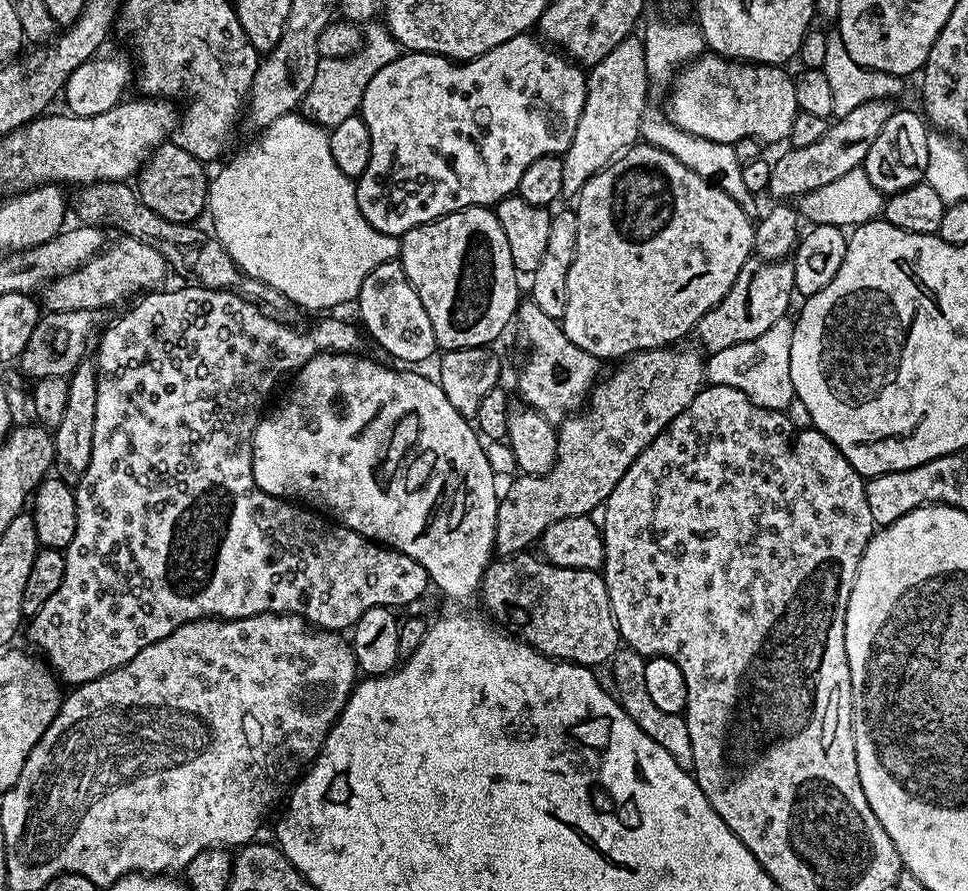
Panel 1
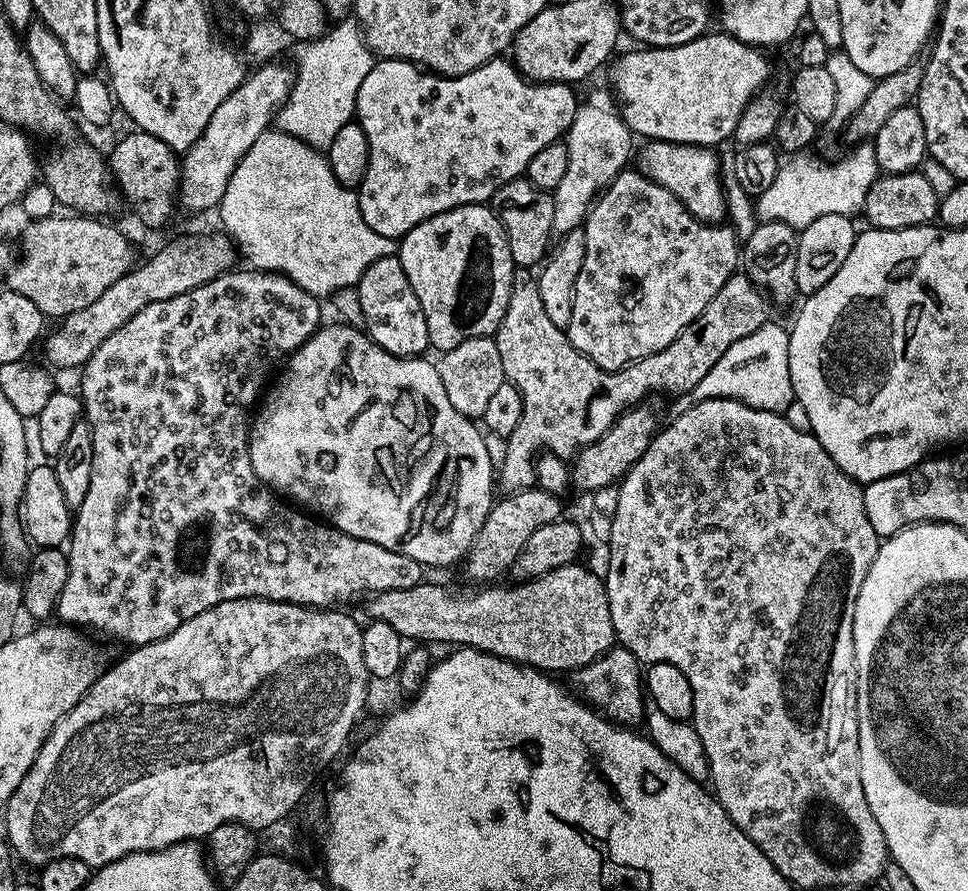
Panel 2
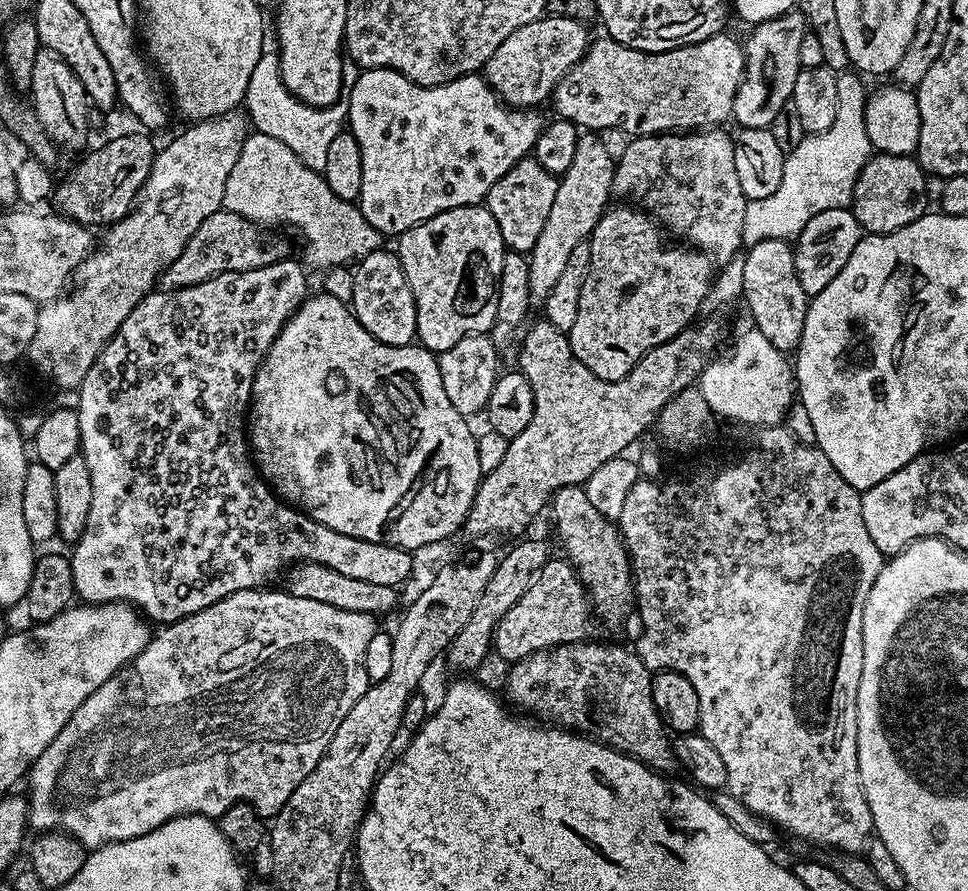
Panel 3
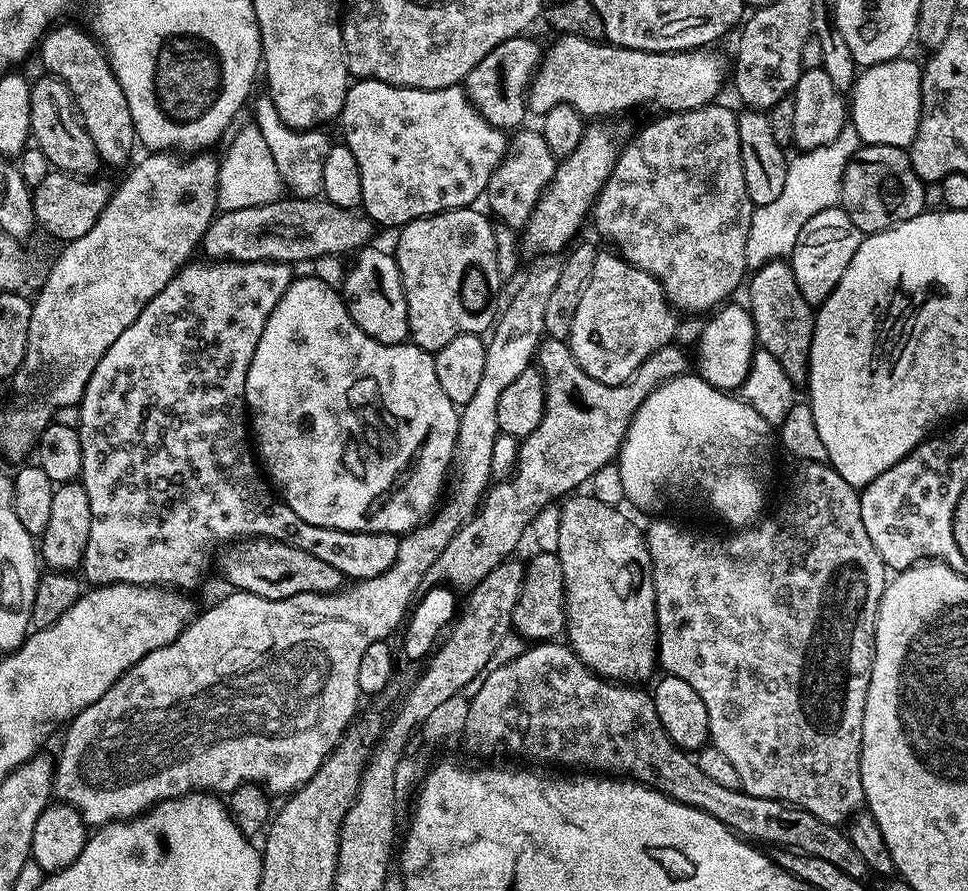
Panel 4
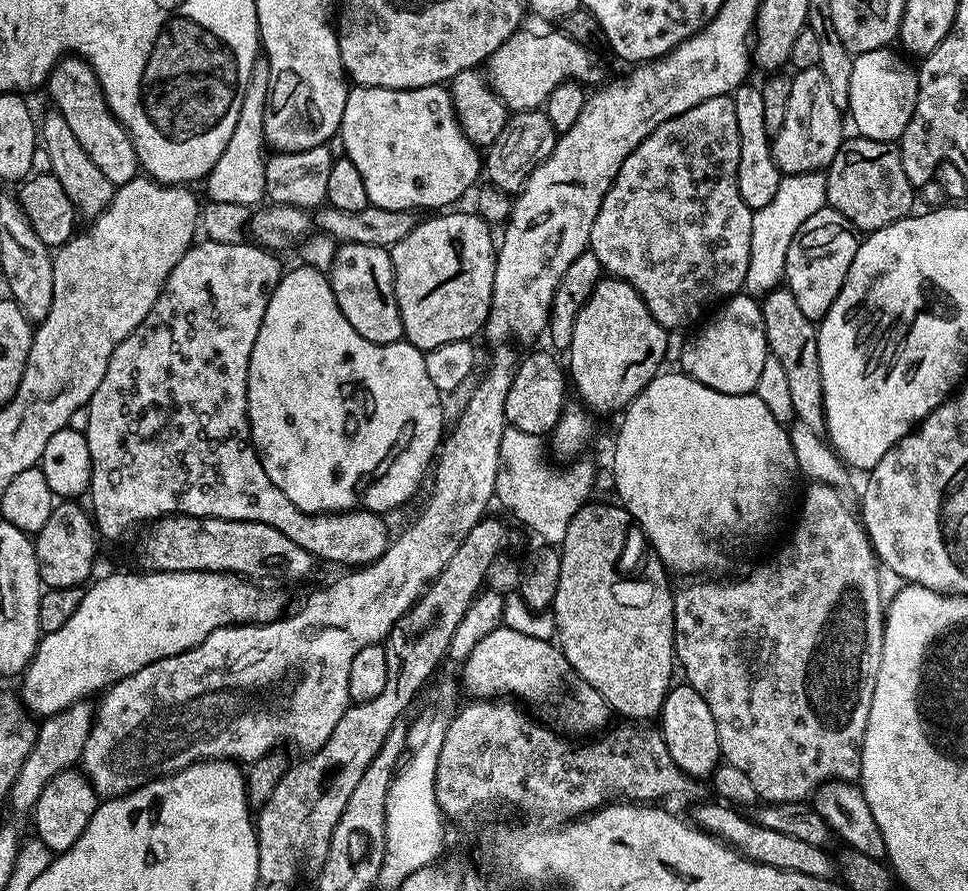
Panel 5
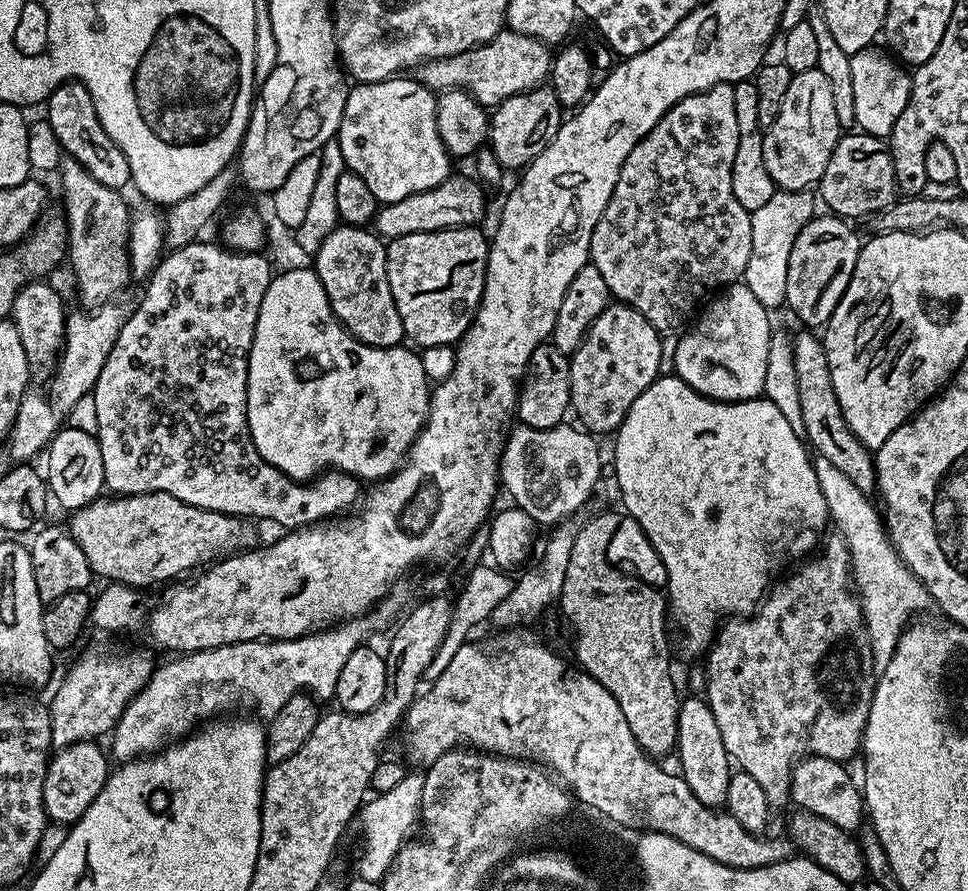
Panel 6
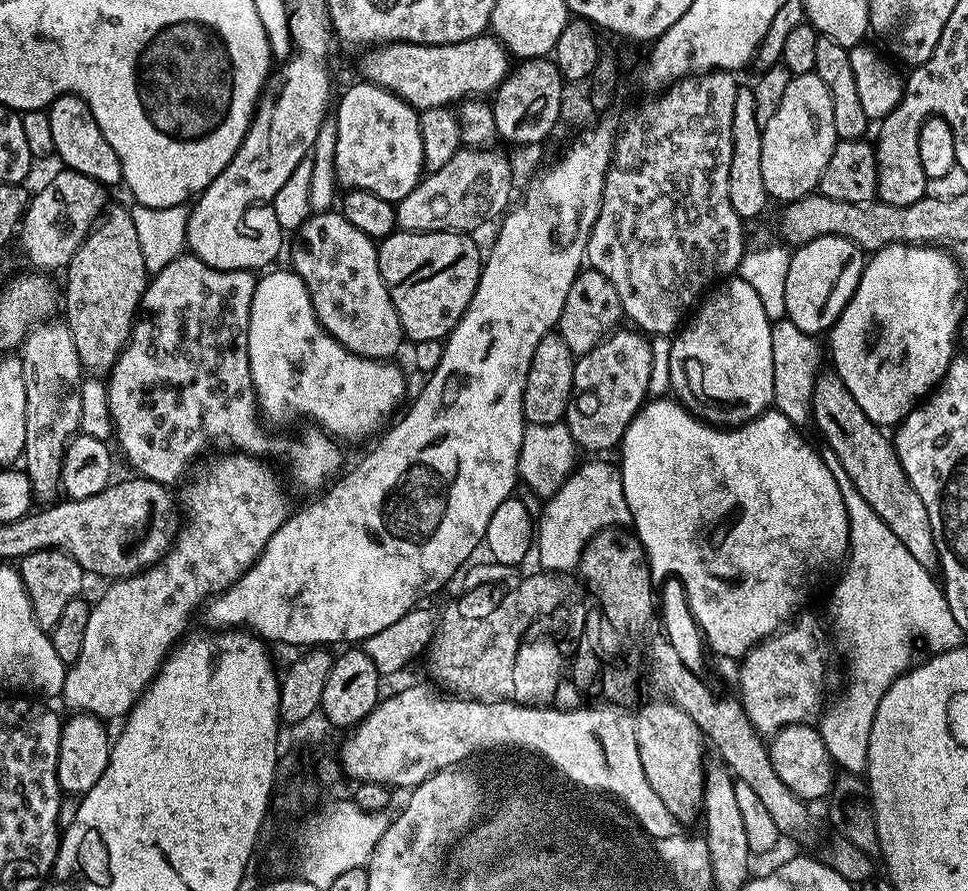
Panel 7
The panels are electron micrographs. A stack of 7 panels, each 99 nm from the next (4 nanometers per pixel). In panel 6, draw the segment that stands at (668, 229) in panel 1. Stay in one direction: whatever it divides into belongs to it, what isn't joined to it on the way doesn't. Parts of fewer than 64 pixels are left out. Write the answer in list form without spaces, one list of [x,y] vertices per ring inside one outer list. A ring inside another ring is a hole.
[[[609,303],[608,308],[602,310],[598,318],[594,318],[582,346],[578,346],[576,353],[570,357],[570,390],[572,391],[570,408],[574,416],[576,412],[577,418],[581,420],[579,423],[588,432],[615,433],[626,418],[630,406],[634,406],[638,394],[642,394],[658,379],[661,375],[659,370],[662,353],[661,337],[661,333],[657,332],[654,326],[650,326],[650,322],[646,322],[646,318],[642,318],[642,314],[638,314],[638,310],[634,310],[629,304]]]

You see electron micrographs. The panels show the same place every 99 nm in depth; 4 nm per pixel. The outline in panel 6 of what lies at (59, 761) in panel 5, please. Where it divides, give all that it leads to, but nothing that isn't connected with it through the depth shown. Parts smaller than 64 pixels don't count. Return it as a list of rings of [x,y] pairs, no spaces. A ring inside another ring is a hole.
[[[98,644],[90,647],[73,664],[48,702],[53,749],[59,750],[83,740],[99,741],[100,736],[109,735],[155,667],[156,662],[144,650],[112,652]]]

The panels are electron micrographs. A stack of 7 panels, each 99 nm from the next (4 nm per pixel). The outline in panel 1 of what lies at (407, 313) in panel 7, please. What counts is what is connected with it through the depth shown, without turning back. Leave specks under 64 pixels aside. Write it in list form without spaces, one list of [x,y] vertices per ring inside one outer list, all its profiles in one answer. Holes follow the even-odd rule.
[[[491,207],[464,208],[410,230],[400,237],[398,262],[404,267],[406,278],[414,286],[418,298],[422,298],[422,306],[426,306],[430,326],[434,326],[434,338],[441,349],[491,345],[491,340],[498,339],[508,324],[510,328],[513,323],[522,293],[516,281],[516,267],[510,262],[510,245],[506,243],[506,234],[502,234],[502,226]]]

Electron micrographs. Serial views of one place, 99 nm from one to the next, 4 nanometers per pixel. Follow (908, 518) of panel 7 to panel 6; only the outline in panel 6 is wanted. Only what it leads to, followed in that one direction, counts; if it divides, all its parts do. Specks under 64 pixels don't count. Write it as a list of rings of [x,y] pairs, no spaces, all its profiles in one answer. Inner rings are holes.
[[[800,330],[792,336],[794,372],[798,378],[798,398],[802,405],[802,426],[806,426],[806,440],[816,456],[826,458],[858,486],[869,494],[876,492],[876,462],[873,453],[850,430],[838,404],[838,394],[830,382],[830,362],[826,358],[824,341],[815,331]]]

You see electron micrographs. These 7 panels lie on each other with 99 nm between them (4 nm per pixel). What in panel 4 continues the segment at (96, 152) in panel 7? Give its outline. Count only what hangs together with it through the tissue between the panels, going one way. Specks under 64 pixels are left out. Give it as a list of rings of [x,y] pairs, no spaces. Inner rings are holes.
[[[64,23],[49,28],[38,45],[43,71],[57,76],[70,90],[80,121],[86,126],[86,134],[90,134],[90,142],[94,142],[101,161],[105,165],[127,165],[133,159],[132,151],[138,148],[130,102],[126,102],[126,94],[122,94],[122,86],[118,86],[118,78],[95,35],[88,30],[83,32],[76,24]]]

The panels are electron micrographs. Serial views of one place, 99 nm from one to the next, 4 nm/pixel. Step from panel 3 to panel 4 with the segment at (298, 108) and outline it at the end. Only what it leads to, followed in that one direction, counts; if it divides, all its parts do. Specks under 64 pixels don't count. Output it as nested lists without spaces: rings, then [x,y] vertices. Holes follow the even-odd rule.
[[[267,94],[258,96],[255,97],[257,100],[254,123],[258,130],[262,130],[262,138],[266,138],[270,154],[274,154],[274,164],[278,166],[278,174],[285,189],[296,198],[319,197],[322,193],[322,165],[326,162],[326,154],[330,147],[327,134],[324,130],[292,128],[286,122],[282,122],[271,96]]]

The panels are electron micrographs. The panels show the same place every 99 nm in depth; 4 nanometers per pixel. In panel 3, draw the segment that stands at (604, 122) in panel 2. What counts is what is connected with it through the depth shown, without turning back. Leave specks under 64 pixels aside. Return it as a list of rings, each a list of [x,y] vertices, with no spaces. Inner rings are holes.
[[[596,134],[581,135],[578,148],[574,150],[574,162],[570,162],[570,170],[566,170],[563,176],[559,177],[558,194],[554,194],[554,206],[550,206],[546,226],[542,226],[538,242],[534,242],[531,252],[527,253],[533,305],[543,305],[550,290],[554,290],[559,276],[562,275],[562,269],[566,267],[574,246],[591,236],[594,226],[613,199],[612,183],[616,165],[614,156],[608,153],[607,146],[600,139]]]

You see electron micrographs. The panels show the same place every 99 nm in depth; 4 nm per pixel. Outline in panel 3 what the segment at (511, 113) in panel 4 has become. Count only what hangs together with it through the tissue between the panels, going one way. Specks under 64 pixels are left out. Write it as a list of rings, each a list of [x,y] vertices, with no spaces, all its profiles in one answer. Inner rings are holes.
[[[547,14],[534,22],[526,22],[526,26],[518,26],[518,30],[514,30],[514,34],[510,34],[510,38],[505,38],[502,46],[498,46],[494,54],[490,54],[482,69],[482,75],[509,108],[535,109],[540,106],[536,104],[542,103],[543,100],[545,103],[551,97],[561,78],[588,53],[590,43],[588,28],[589,25],[585,21],[574,18],[554,18]]]

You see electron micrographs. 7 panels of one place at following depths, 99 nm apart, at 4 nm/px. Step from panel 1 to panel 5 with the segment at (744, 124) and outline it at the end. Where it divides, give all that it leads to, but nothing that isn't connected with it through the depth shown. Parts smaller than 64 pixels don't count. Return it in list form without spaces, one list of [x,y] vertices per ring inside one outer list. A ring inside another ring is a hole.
[[[521,30],[506,38],[506,42],[502,42],[502,46],[490,54],[486,61],[486,79],[509,113],[535,112],[543,109],[550,94],[554,94],[563,80],[575,80],[585,86],[599,85],[605,79],[604,72],[592,56],[595,55],[589,49],[571,40],[565,32]]]

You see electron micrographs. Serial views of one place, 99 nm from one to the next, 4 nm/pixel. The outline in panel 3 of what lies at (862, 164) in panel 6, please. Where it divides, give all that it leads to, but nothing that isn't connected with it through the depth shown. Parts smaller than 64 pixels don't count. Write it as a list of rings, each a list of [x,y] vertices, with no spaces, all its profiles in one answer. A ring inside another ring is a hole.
[[[890,153],[873,155],[858,174],[850,205],[850,210],[860,223],[861,229],[868,234],[893,232],[925,215],[930,204],[924,181],[925,175],[919,160],[911,155],[895,156]]]

